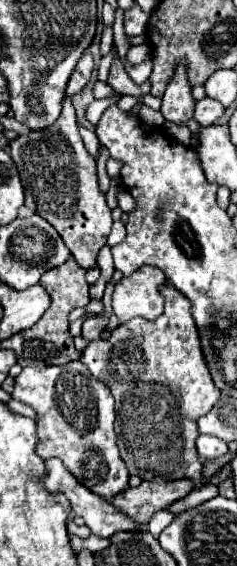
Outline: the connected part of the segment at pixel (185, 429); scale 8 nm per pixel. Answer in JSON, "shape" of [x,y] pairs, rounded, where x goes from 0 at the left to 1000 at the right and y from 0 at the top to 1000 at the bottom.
{"shape":[[[722,504],[688,507],[688,525],[696,553],[671,560],[671,567],[637,571],[603,567],[595,560],[570,560],[544,571],[502,574],[460,599],[426,599],[418,564],[367,564],[350,571],[350,595],[376,602],[376,610],[350,620],[342,641],[359,641],[392,666],[435,673],[468,687],[468,698],[485,701],[494,786],[544,836],[662,853],[797,843],[831,853],[831,860],[857,860],[848,853],[857,822],[831,811],[823,793],[823,776],[840,772],[831,740],[924,708],[932,694],[899,680],[857,620],[840,617],[840,592],[823,581],[823,567],[806,560],[806,535],[772,525],[772,518],[738,514]]]}

